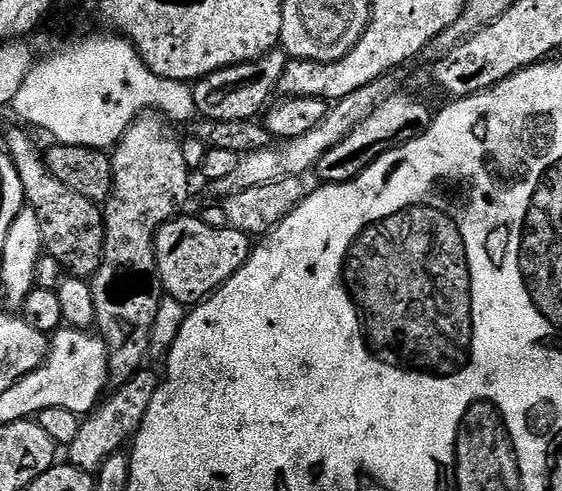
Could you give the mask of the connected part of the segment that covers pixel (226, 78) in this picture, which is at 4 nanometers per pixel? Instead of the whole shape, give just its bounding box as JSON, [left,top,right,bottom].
[192,48,288,122]

